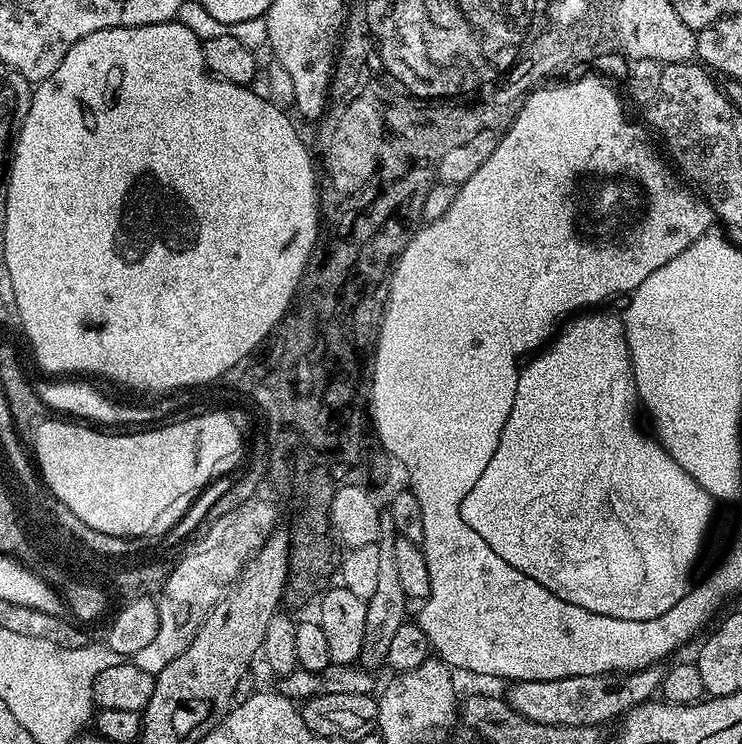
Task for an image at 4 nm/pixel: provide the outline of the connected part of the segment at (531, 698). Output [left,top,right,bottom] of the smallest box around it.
[506,664,665,728]

